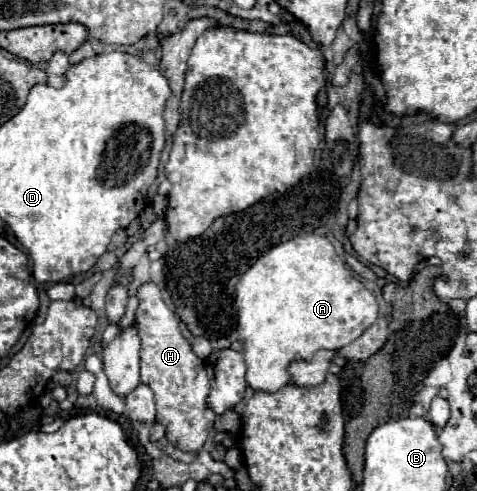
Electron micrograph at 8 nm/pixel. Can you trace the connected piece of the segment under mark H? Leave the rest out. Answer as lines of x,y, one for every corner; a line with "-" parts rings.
144,284
138,290
140,306
136,310
136,326
142,338
140,350
140,378
154,390
156,422
166,426
166,438
188,452
198,452
212,432
214,412
206,406
210,390
204,362
192,352
192,346
180,332
178,316
164,304
156,284

